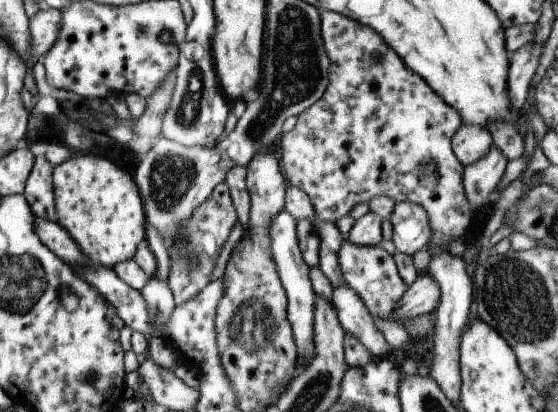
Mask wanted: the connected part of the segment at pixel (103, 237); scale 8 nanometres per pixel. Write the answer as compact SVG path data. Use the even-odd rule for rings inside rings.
M95 155L71 157L53 170L53 191L57 222L71 235L80 250L95 264L112 268L117 263L133 260L137 246L145 238L146 217L137 184L131 174L121 170L120 165Z

